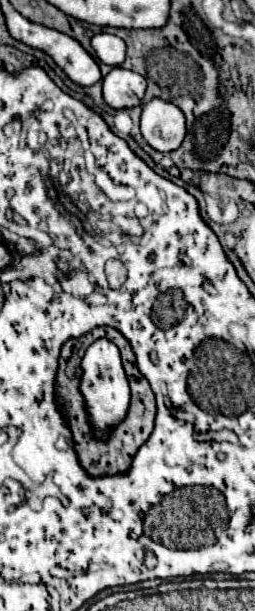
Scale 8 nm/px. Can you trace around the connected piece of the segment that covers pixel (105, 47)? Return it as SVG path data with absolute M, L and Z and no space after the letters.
M98 33L92 37L92 47L98 55L98 59L106 65L118 67L126 59L126 43L124 39L110 35L110 33Z

